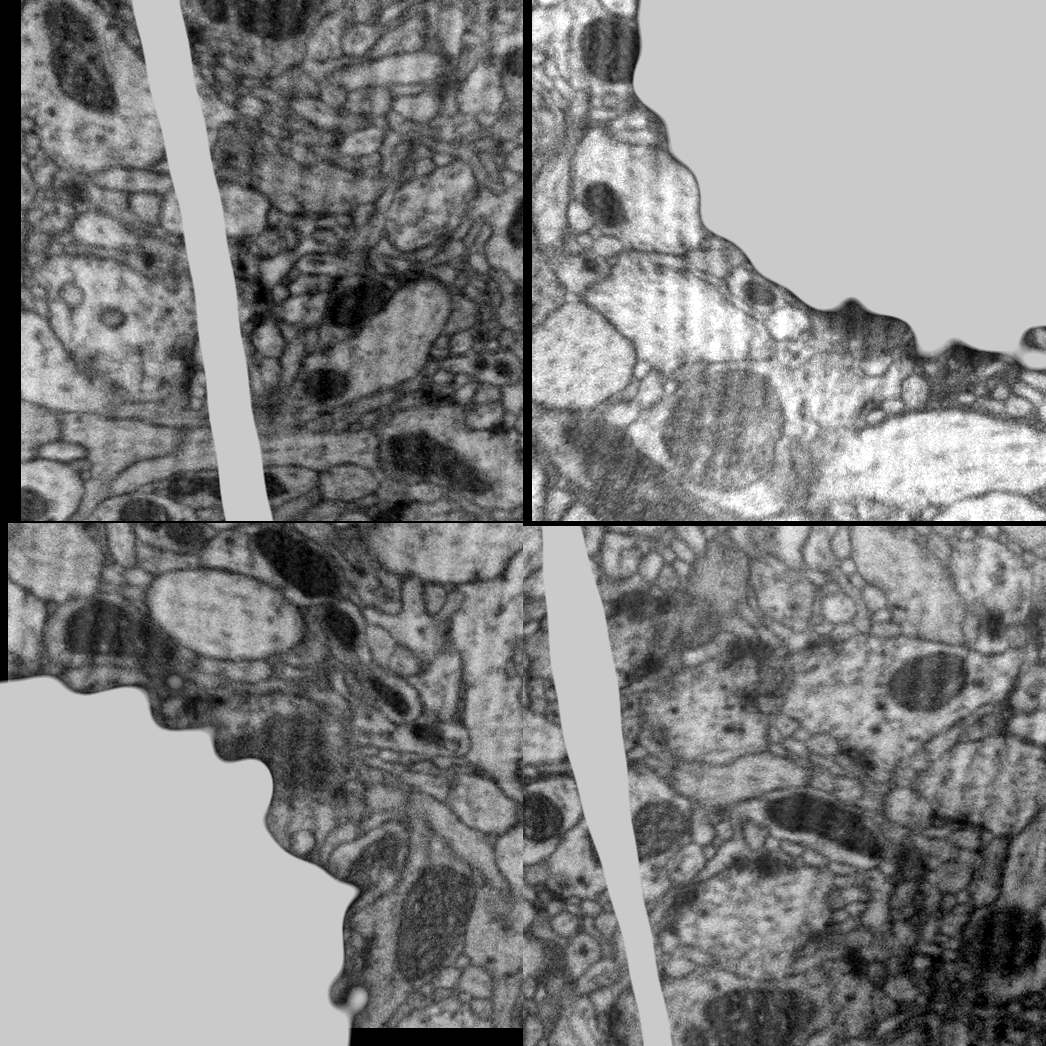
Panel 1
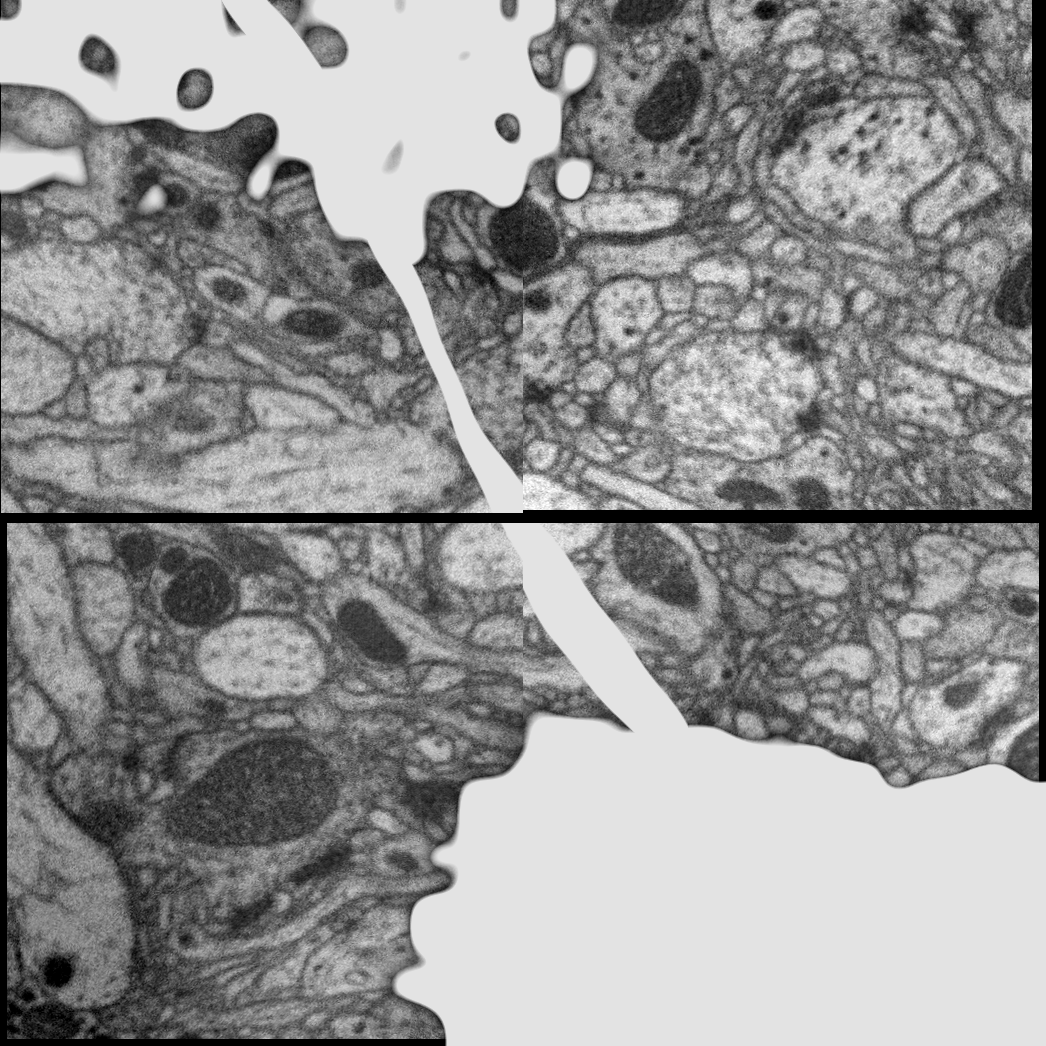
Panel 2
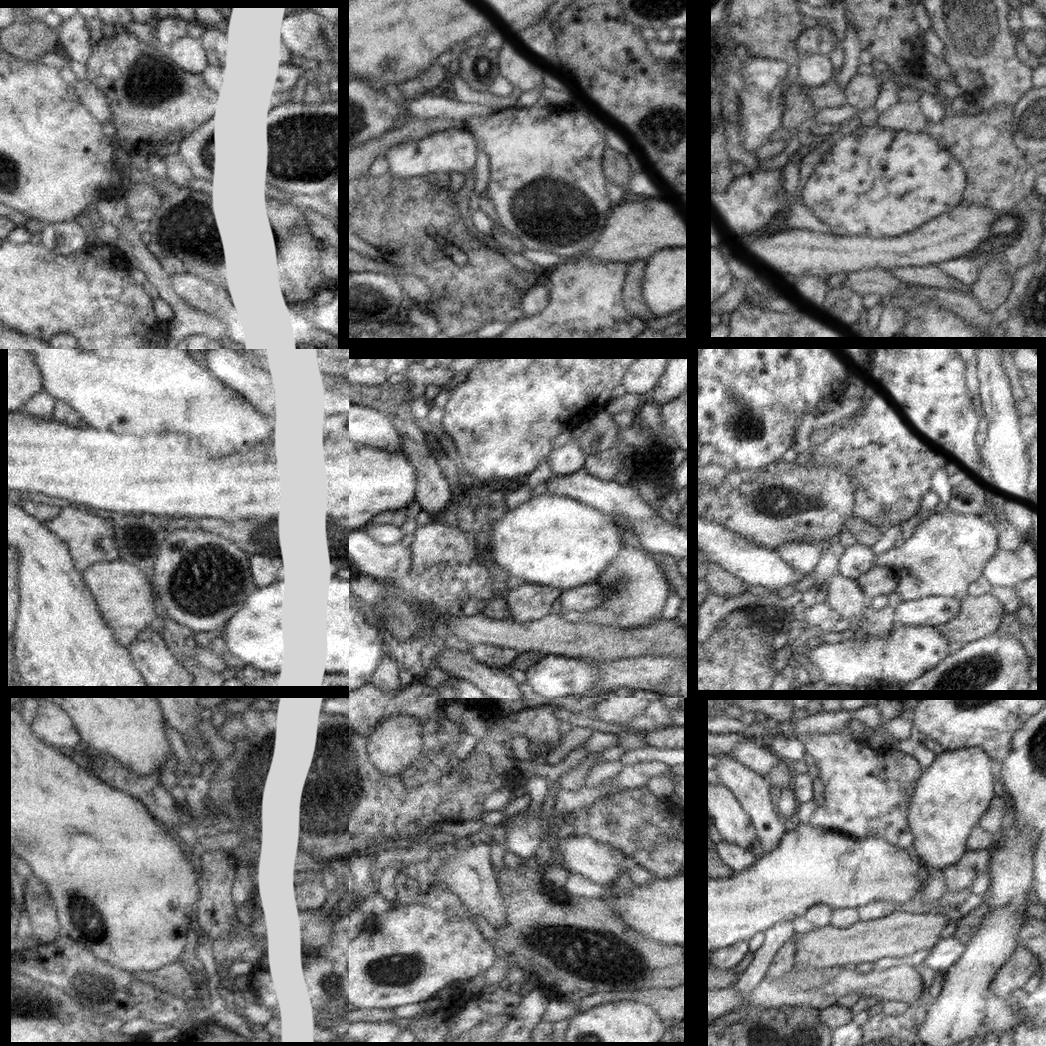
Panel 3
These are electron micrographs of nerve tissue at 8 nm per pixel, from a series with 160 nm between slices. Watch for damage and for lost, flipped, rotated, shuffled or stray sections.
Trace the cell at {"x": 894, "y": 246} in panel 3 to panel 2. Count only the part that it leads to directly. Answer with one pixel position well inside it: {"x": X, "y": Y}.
{"x": 966, "y": 187}

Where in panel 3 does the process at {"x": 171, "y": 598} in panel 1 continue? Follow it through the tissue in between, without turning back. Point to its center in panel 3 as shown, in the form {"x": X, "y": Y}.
{"x": 338, "y": 627}

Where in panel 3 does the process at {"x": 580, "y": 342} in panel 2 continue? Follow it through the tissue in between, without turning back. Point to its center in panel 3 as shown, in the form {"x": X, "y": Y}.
{"x": 634, "y": 304}

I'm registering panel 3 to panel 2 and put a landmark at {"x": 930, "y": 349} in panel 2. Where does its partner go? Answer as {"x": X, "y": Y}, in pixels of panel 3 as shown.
{"x": 937, "y": 356}

